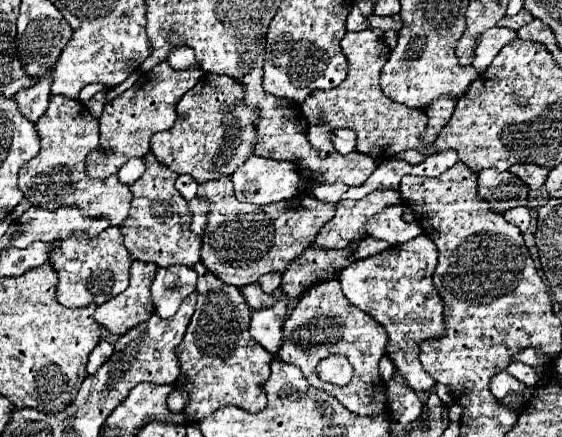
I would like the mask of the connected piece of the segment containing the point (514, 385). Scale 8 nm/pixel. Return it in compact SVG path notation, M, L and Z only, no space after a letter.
M498 371L490 381L490 389L492 389L494 397L498 397L498 399L502 399L502 395L518 393L518 395L522 395L522 399L530 401L536 387L526 387L524 383L518 383L518 379L514 379L508 371Z

